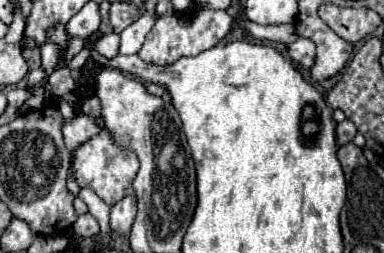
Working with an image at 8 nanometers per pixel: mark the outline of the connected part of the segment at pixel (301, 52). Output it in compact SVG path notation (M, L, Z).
M297 39L287 45L289 57L303 69L311 69L315 63L315 43L311 39Z

